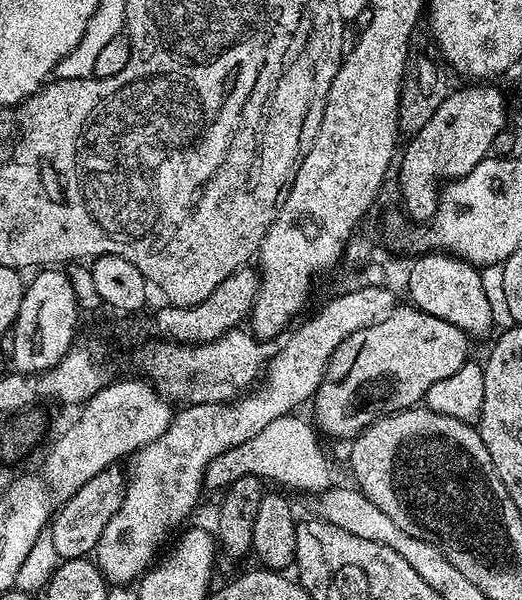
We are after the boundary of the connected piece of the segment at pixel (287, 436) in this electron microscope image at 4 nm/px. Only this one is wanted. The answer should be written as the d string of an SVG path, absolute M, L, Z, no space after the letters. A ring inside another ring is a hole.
M285 414L279 420L271 420L259 436L236 446L228 455L227 462L233 465L233 474L255 474L262 480L269 478L290 486L293 490L324 491L330 487L329 462L321 451L318 433L314 427L297 418L293 414ZM313 430L314 432L313 432Z

